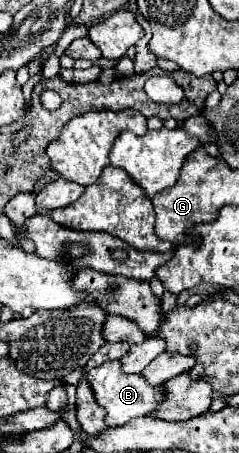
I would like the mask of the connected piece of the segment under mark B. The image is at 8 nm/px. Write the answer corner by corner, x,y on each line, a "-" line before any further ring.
106,361
104,365
92,369
90,373
86,373
88,383
96,395
98,405
102,405
106,409
106,425
108,427
116,427
116,425
124,425
126,421
134,419
134,417
146,417
152,411
156,411
162,405
164,399
164,385
150,385
142,375
128,375
122,371
122,363
120,361

